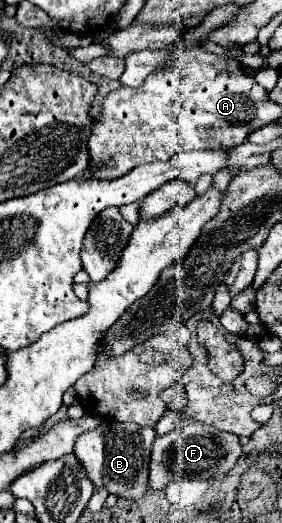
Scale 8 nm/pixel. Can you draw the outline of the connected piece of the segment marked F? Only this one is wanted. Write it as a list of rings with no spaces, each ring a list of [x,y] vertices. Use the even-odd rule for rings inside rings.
[[[185,422],[173,428],[165,436],[157,436],[153,442],[151,462],[149,462],[149,486],[153,490],[161,490],[165,484],[177,478],[201,478],[209,480],[217,474],[227,474],[241,454],[239,436],[221,432],[215,426],[201,424],[201,422]],[[175,436],[175,438],[173,438]]]

